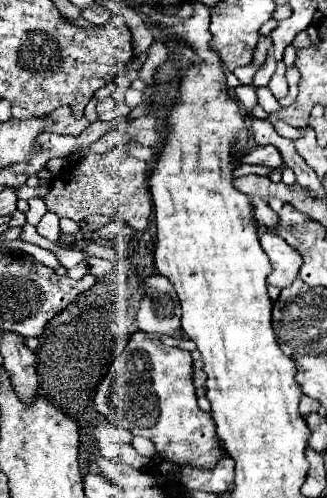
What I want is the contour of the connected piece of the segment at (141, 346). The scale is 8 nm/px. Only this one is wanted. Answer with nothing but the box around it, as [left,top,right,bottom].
[97,331,223,467]

